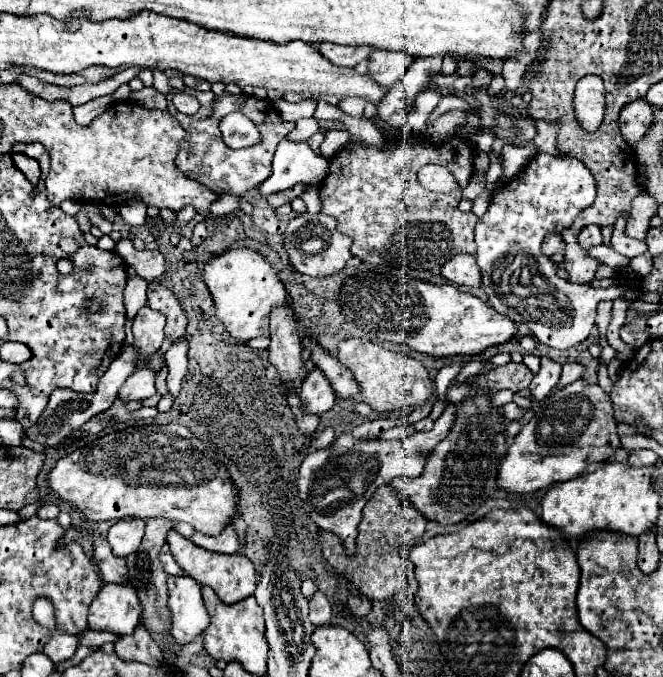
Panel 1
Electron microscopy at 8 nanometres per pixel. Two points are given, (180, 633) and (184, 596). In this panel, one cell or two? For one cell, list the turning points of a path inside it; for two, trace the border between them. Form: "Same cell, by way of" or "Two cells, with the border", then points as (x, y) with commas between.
Same cell, by way of (177, 632), (180, 623)

